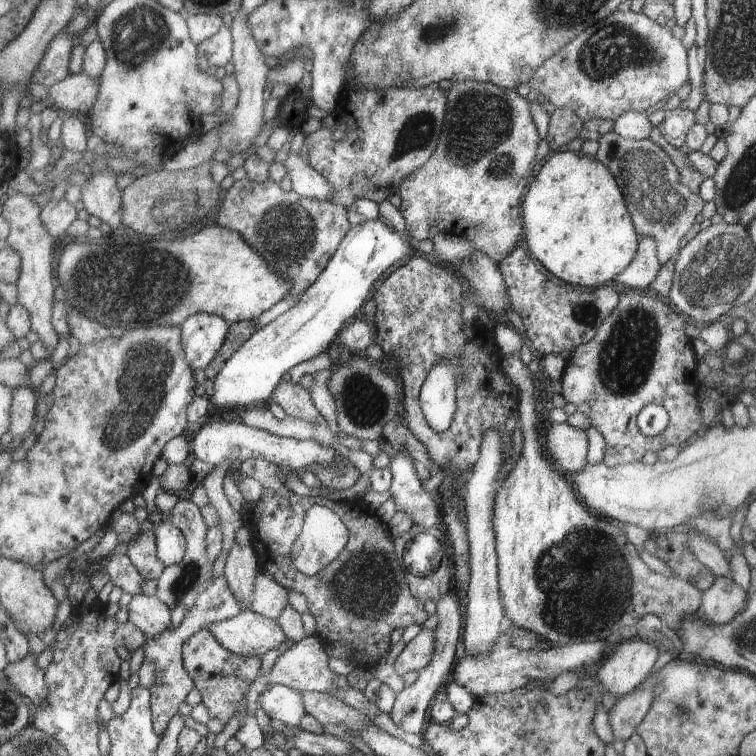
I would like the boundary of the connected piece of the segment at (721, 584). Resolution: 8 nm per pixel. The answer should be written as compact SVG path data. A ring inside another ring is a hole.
M731 577L715 578L714 584L702 594L703 604L699 613L712 624L728 624L746 608L747 592Z

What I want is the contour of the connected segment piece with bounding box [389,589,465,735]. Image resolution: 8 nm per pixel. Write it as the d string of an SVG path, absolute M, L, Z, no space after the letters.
M452 589L446 596L442 596L437 602L436 618L438 618L438 626L434 630L436 634L436 649L434 658L428 662L426 668L420 670L417 680L408 687L404 687L399 693L389 712L390 718L396 726L400 726L405 732L422 735L425 730L424 720L426 720L426 710L430 706L430 702L434 700L436 692L442 690L442 686L447 684L446 678L452 672L454 664L458 660L461 647L461 633L463 632L463 624L465 621L464 607L460 604L460 597Z

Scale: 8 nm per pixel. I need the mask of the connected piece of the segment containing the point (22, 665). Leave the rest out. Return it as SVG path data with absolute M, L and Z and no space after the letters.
M28 653L26 658L16 664L9 662L4 669L5 680L11 684L12 689L29 700L33 710L46 706L48 696L45 671L36 666L36 660L37 654Z

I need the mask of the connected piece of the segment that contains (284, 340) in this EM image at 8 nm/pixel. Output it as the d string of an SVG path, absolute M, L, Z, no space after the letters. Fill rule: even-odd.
M382 220L351 226L315 284L299 297L290 310L259 328L228 358L215 376L214 394L210 397L212 404L224 413L270 401L284 373L328 351L346 322L354 318L360 306L368 300L372 292L370 284L374 284L380 274L412 250L415 250L414 246Z

